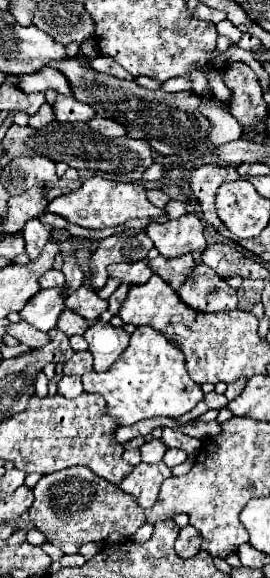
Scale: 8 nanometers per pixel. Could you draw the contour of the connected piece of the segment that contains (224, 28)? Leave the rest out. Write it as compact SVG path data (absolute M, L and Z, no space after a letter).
M226 19L216 24L216 30L219 35L226 35L226 37L230 37L230 39L232 39L232 43L236 43L236 41L240 39L240 35L242 35L242 33L240 33L240 31L238 31L232 23L228 23Z

